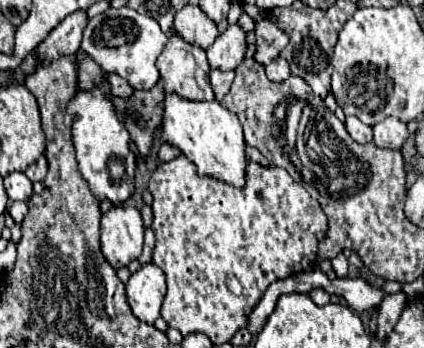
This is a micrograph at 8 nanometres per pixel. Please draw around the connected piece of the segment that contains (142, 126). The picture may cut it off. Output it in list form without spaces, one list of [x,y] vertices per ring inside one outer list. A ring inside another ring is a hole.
[[[158,79],[158,83],[148,91],[134,91],[130,99],[112,97],[114,109],[120,121],[124,121],[128,133],[132,135],[132,143],[136,145],[138,155],[148,153],[152,133],[162,121],[162,97],[162,79]]]

